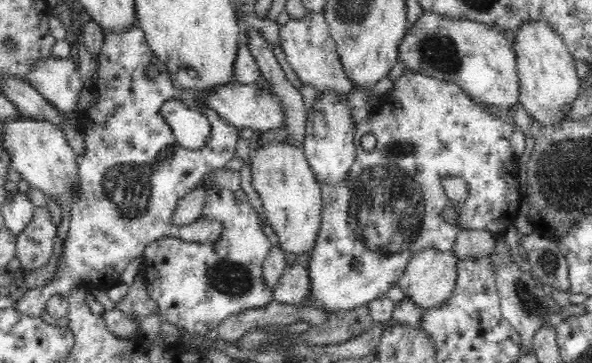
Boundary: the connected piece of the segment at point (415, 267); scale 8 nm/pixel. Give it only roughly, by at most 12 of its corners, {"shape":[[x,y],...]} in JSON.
{"shape":[[432,248],[413,255],[400,289],[424,311],[445,306],[458,259]]}

